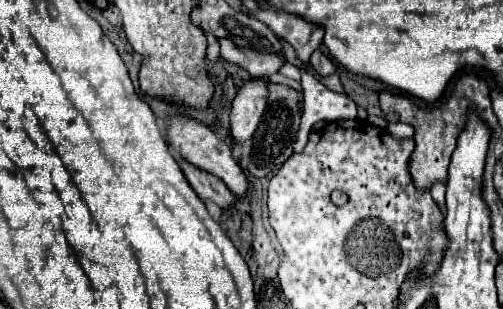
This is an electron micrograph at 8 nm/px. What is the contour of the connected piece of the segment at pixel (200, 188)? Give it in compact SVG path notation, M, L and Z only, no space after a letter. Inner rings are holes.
M181 161L181 169L183 169L183 175L187 177L189 185L195 189L195 193L201 199L213 199L221 209L229 209L233 205L233 201L235 201L233 193L227 189L227 185L219 177L215 177L187 161Z

